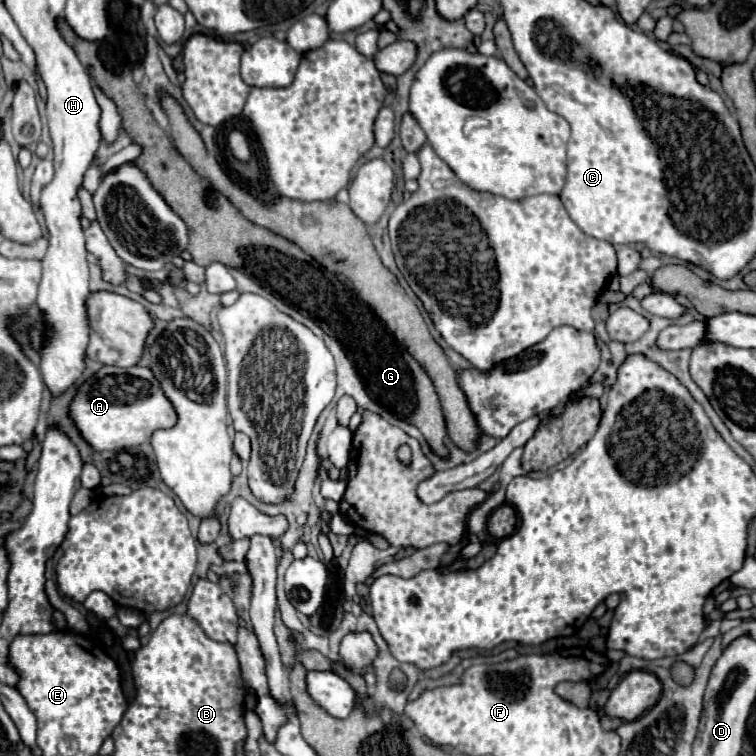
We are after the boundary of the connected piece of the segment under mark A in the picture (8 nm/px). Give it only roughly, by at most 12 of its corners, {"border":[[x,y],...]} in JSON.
{"border":[[103,365],[69,415],[95,449],[177,423],[149,367]]}

